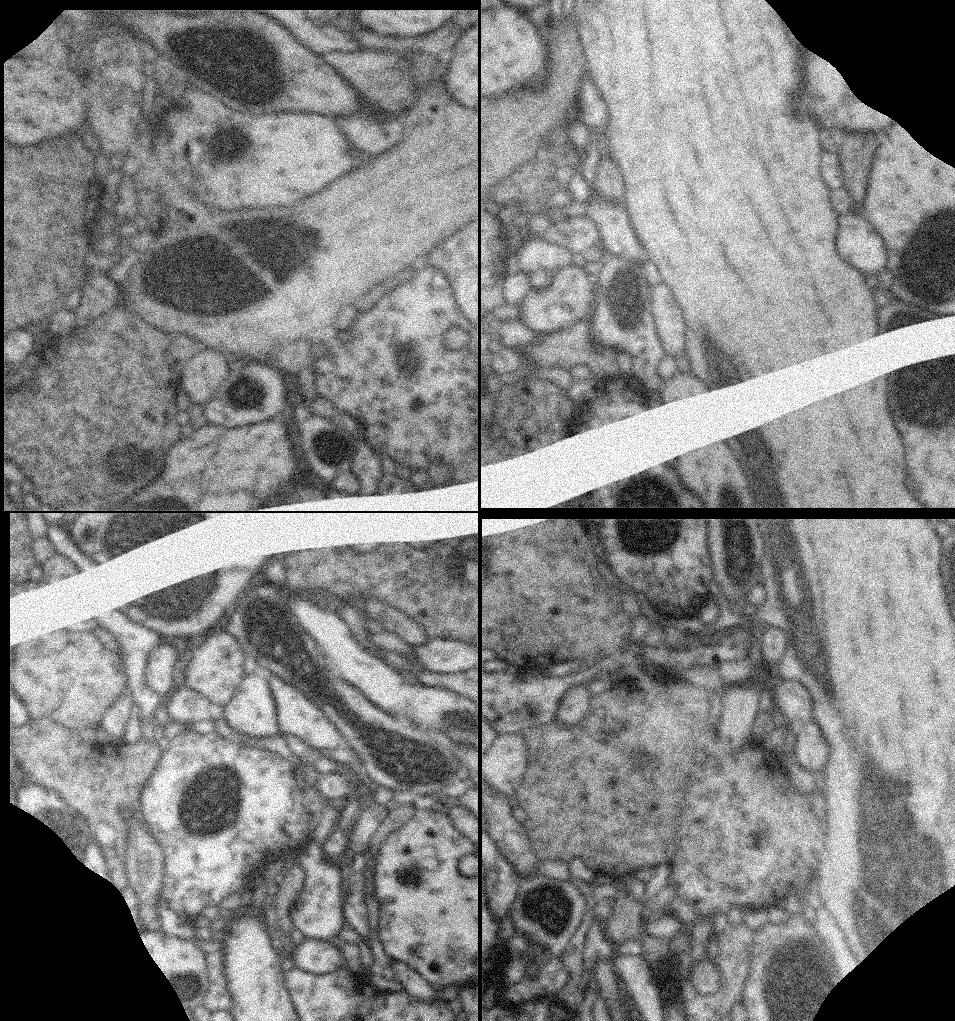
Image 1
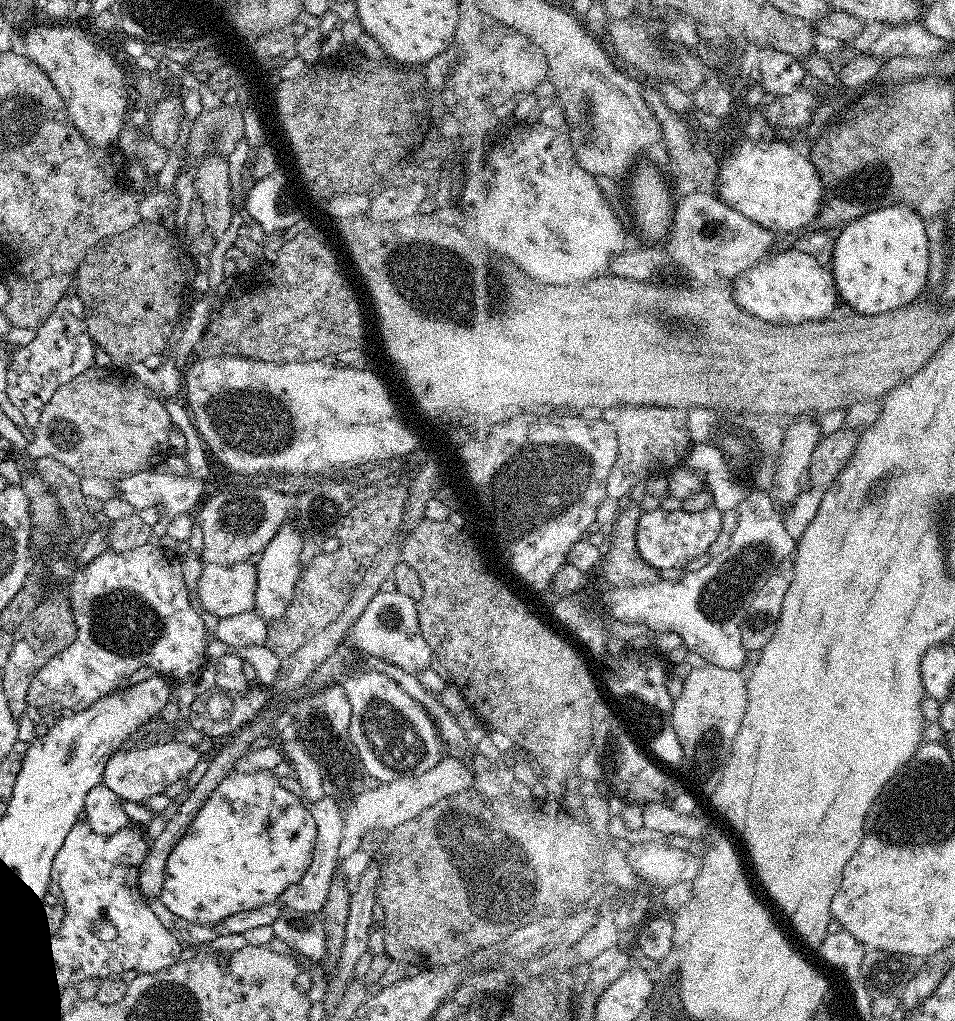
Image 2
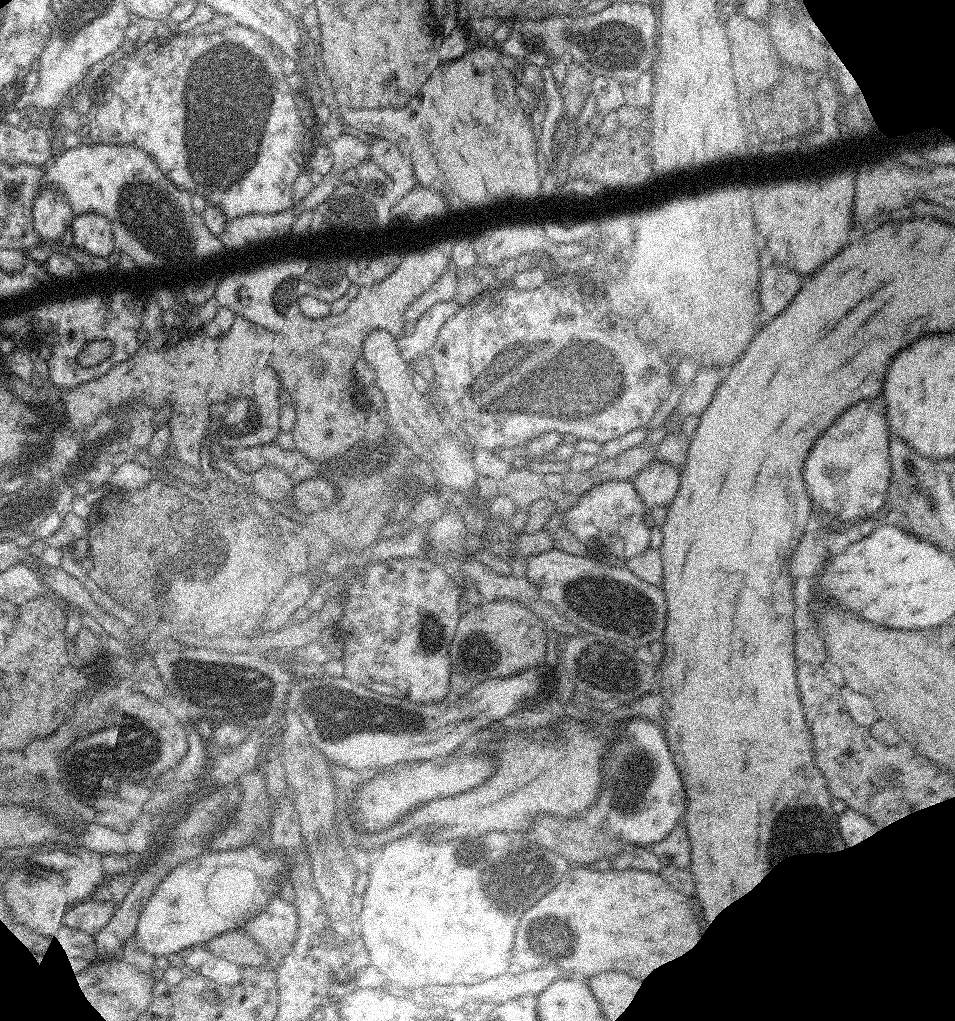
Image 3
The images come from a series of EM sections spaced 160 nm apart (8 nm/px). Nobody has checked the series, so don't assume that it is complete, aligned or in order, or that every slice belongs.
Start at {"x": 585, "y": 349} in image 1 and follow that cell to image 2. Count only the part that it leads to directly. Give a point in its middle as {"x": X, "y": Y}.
{"x": 623, "y": 567}

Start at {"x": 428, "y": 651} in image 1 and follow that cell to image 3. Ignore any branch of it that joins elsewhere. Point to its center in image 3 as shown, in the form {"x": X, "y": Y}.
{"x": 273, "y": 283}

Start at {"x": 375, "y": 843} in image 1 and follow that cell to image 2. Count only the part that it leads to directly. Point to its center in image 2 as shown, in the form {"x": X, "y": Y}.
{"x": 312, "y": 892}

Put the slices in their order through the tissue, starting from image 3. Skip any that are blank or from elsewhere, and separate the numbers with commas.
3, 2, 1

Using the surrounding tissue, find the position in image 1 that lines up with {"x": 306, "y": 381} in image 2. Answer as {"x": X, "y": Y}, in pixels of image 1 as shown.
{"x": 153, "y": 481}

